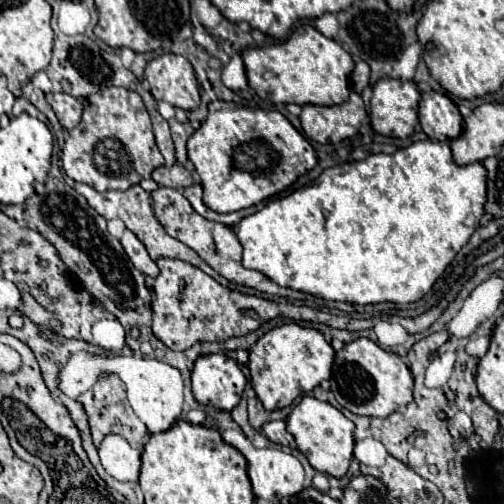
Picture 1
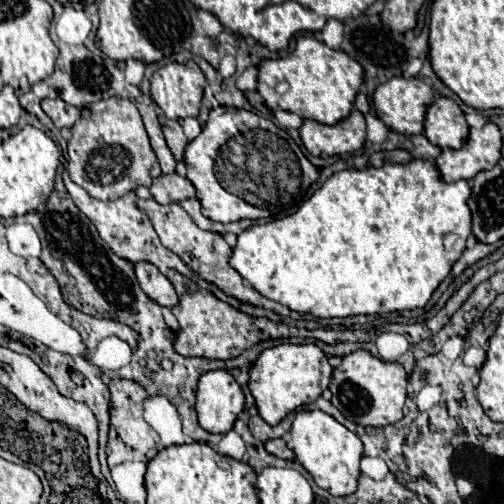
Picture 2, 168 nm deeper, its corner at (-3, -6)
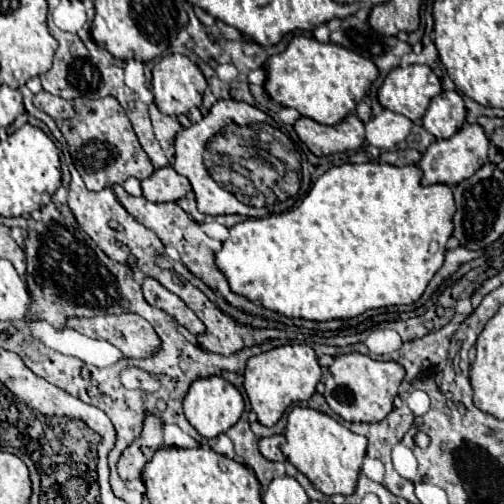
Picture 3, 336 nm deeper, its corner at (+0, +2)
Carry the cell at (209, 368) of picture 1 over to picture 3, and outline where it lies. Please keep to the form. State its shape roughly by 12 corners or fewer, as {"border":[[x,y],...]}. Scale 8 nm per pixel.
{"border":[[221,376],[197,378],[185,400],[189,424],[205,438],[227,432],[245,410]]}

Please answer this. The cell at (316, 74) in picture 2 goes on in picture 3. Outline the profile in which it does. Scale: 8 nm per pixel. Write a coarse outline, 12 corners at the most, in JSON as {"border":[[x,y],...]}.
{"border":[[295,36],[267,94],[333,126],[379,76],[371,60]]}

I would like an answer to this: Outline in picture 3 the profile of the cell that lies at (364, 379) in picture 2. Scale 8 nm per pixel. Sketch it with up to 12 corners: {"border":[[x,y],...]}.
{"border":[[361,352],[335,356],[325,400],[347,422],[393,410],[405,370]]}

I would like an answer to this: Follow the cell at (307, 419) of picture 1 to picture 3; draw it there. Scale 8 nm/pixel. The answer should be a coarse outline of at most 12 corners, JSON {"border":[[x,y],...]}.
{"border":[[295,406],[283,454],[317,490],[353,494],[365,436]]}

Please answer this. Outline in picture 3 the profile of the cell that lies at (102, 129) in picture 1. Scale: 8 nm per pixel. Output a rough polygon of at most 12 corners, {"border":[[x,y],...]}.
{"border":[[117,98],[57,124],[87,190],[155,172]]}

